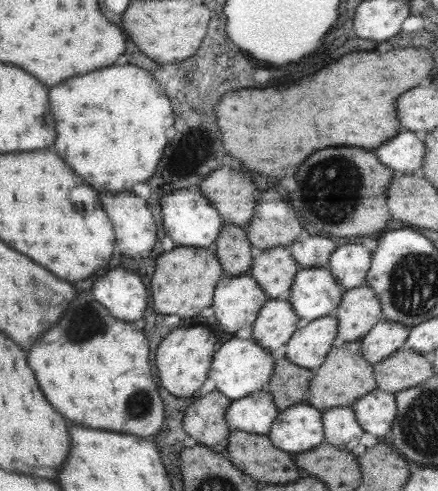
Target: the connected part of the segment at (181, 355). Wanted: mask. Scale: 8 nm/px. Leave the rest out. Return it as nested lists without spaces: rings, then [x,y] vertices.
[[[190,326],[190,328],[172,330],[158,344],[156,358],[154,358],[160,386],[176,398],[192,397],[192,394],[202,386],[202,382],[207,378],[216,342],[213,331],[202,328],[202,326]]]

